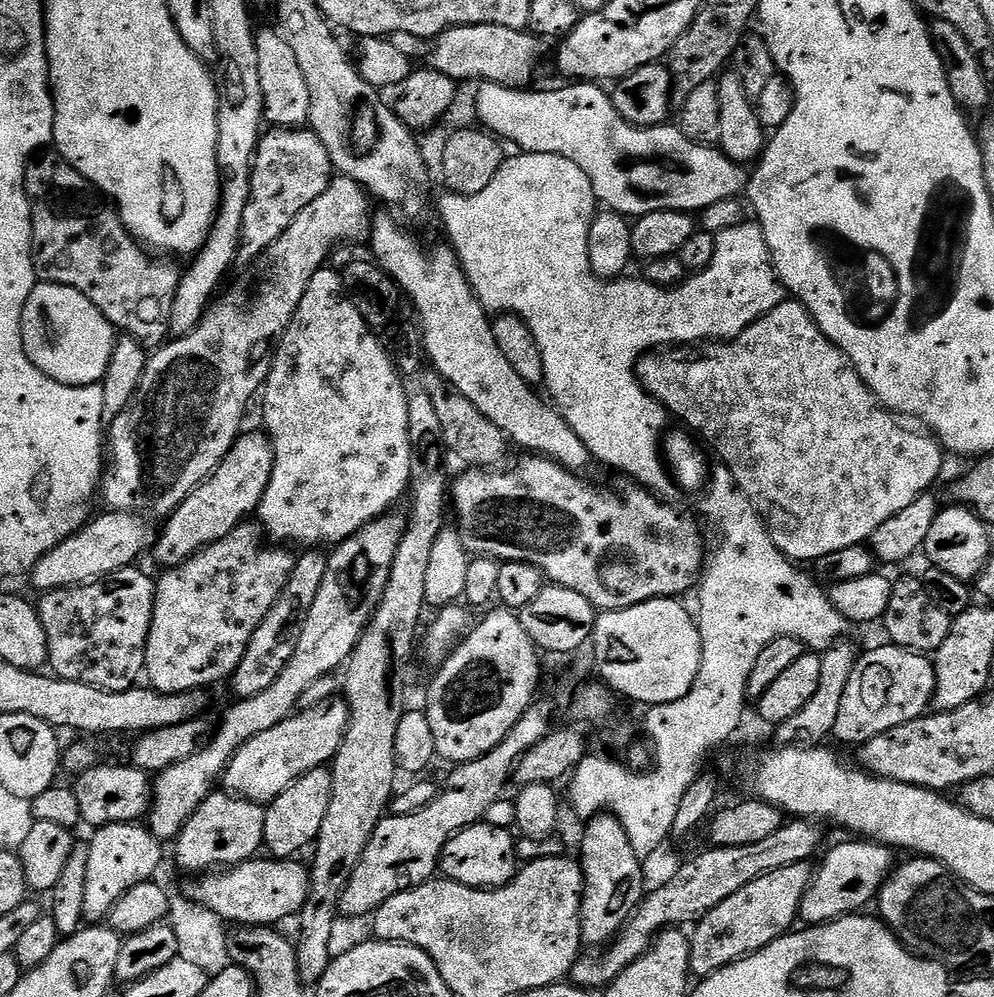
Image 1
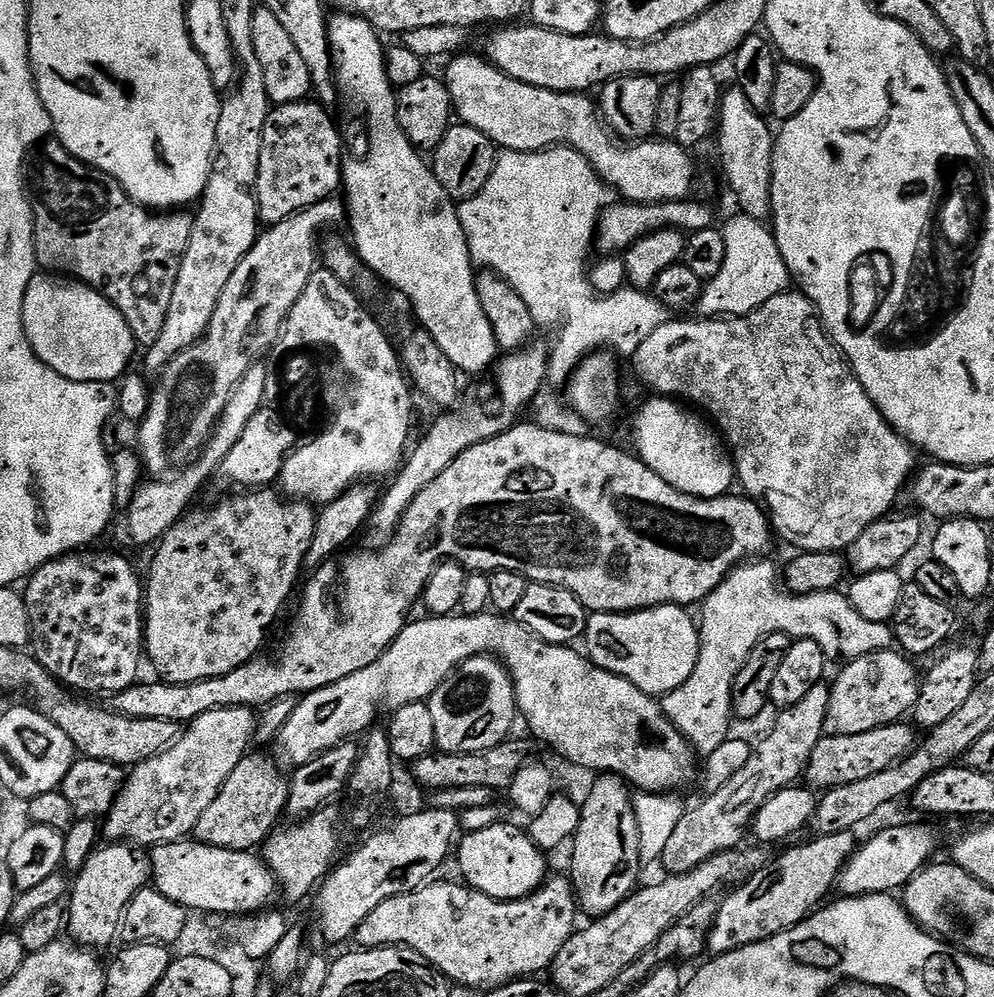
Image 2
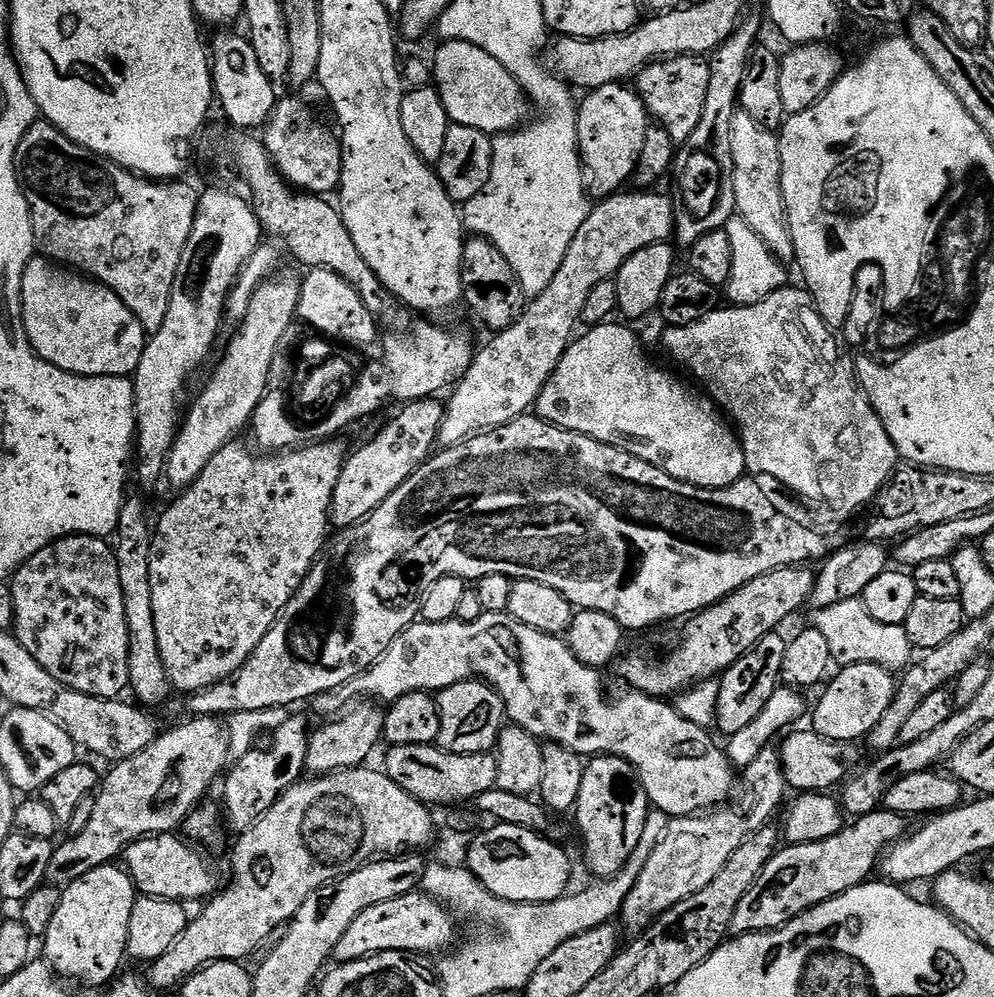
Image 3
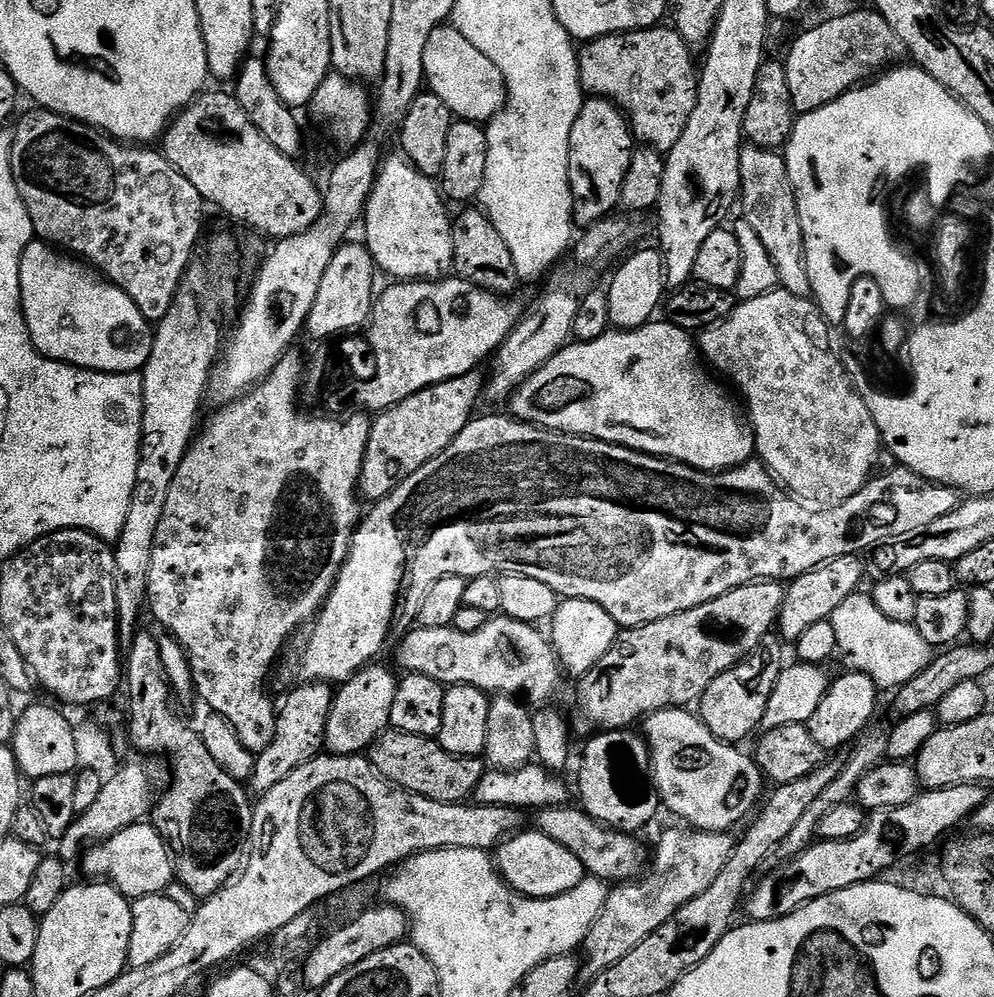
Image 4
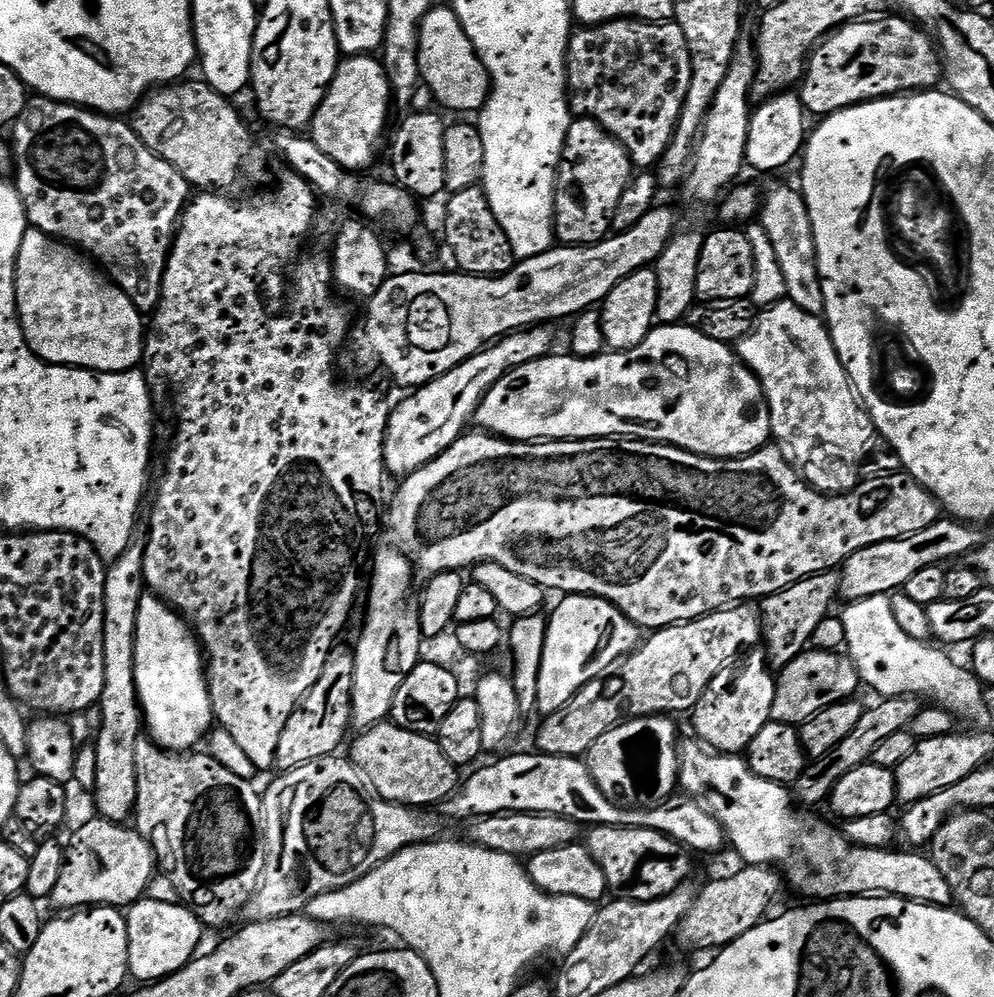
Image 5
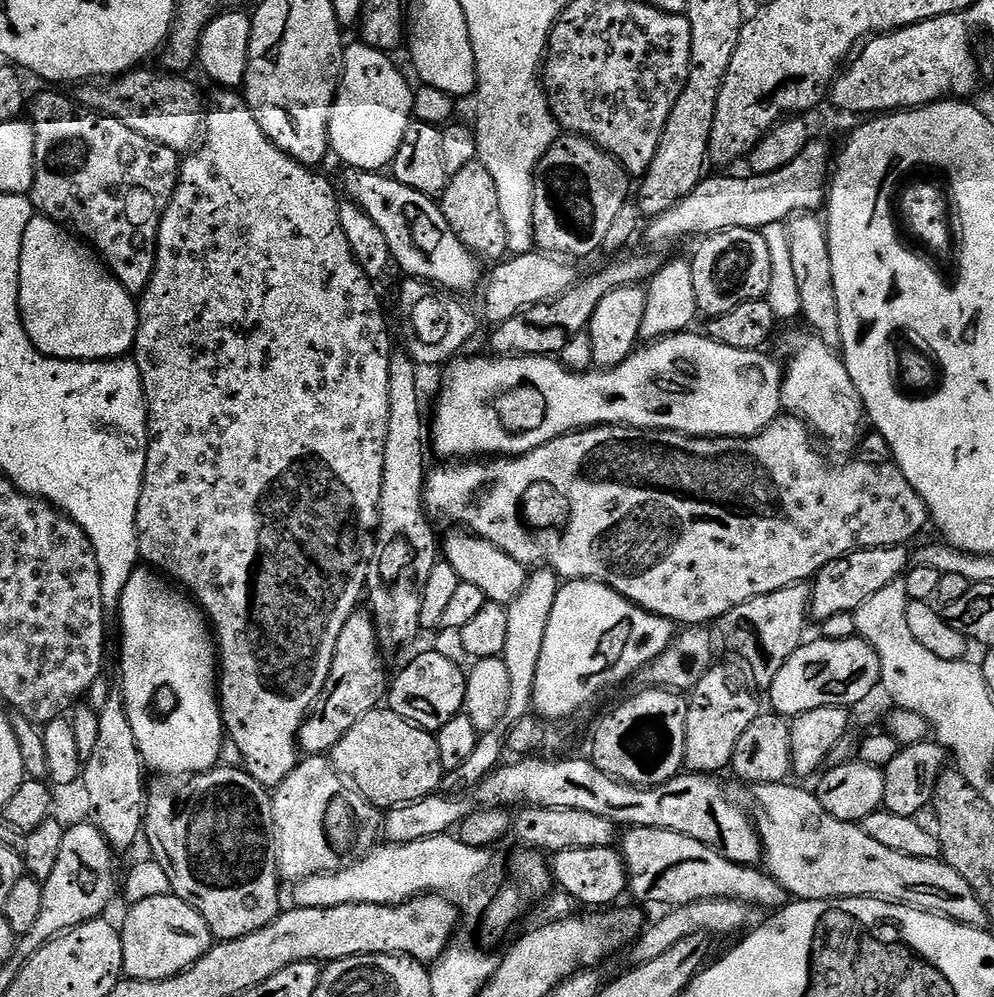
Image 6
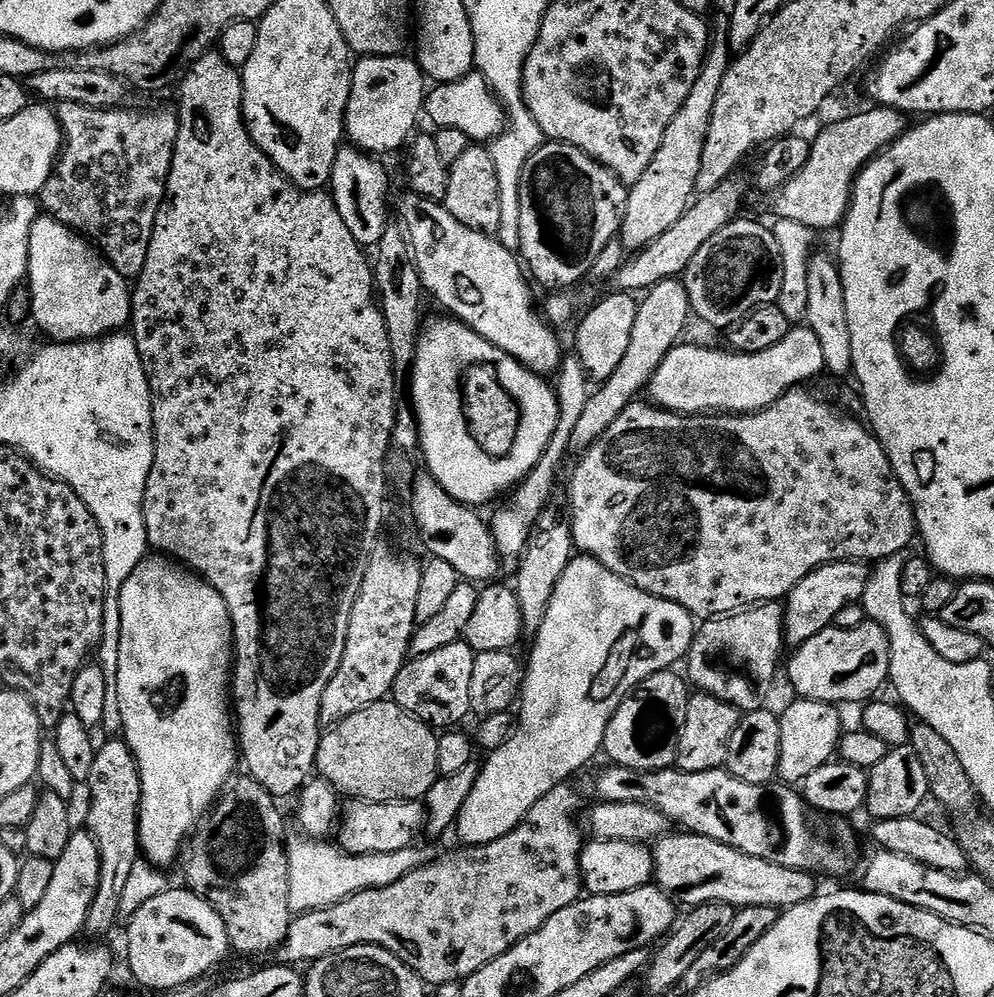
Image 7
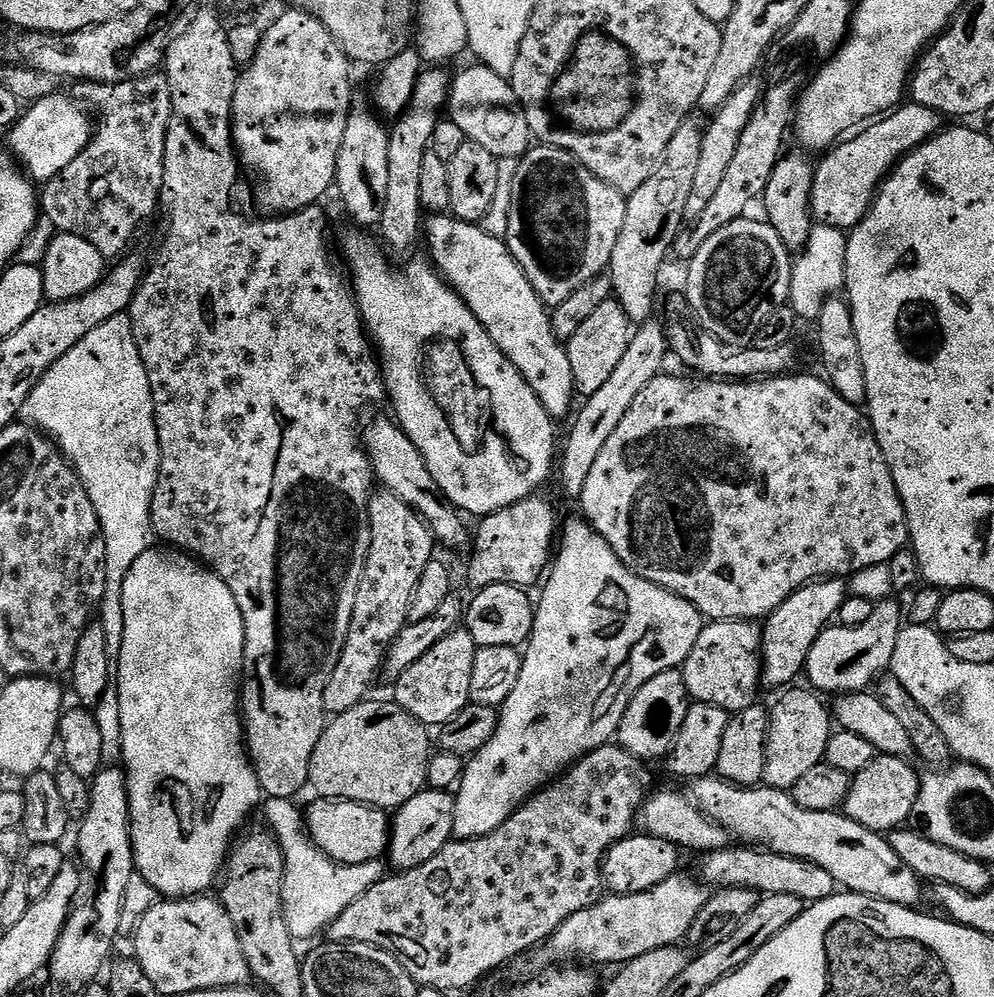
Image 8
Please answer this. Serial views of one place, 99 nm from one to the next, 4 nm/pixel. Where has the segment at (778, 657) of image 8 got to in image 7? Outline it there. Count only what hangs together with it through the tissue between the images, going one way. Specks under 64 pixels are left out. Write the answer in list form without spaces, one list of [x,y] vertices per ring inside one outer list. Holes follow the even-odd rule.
[[[839,560],[833,564],[824,564],[798,586],[786,597],[784,604],[784,639],[789,645],[799,646],[810,642],[814,634],[822,634],[822,630],[833,627],[836,616],[846,610],[846,606],[861,603],[864,599],[864,591],[870,575],[867,563],[858,560]]]

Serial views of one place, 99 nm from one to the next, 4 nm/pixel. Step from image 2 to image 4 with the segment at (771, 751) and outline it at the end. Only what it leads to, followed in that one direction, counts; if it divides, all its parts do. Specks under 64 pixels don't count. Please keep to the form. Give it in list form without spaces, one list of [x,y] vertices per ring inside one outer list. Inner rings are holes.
[[[681,829],[668,830],[661,836],[644,877],[611,889],[599,918],[582,945],[583,951],[588,952],[581,967],[583,981],[592,980],[602,970],[626,958],[635,946],[642,944],[643,939],[658,930],[663,922],[668,922],[681,906],[701,896],[717,880],[735,848],[735,839],[732,840],[729,833]]]

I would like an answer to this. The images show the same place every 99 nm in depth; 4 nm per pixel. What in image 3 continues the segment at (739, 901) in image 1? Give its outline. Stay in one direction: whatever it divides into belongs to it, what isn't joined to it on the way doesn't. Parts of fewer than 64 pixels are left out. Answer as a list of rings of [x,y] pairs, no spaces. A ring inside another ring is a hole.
[[[877,810],[845,823],[833,837],[809,844],[789,843],[781,847],[770,858],[754,886],[746,890],[746,898],[738,902],[732,932],[736,936],[744,936],[748,932],[771,932],[774,928],[789,924],[806,910],[865,883],[875,868],[877,871],[888,849],[904,839],[909,831],[908,824],[909,821],[896,812]]]

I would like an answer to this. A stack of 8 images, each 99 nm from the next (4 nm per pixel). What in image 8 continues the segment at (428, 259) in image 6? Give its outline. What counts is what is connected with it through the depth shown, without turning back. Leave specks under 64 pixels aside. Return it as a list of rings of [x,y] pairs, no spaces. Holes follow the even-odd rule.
[[[436,214],[426,224],[426,244],[432,251],[431,263],[437,272],[444,277],[449,288],[454,288],[456,293],[466,302],[466,306],[482,322],[482,326],[490,334],[494,346],[502,350],[502,354],[517,368],[526,378],[526,382],[534,394],[538,394],[538,400],[546,410],[546,414],[553,421],[571,417],[574,405],[578,400],[576,383],[574,382],[574,370],[570,370],[570,358],[568,349],[556,337],[549,309],[540,300],[540,295],[530,286],[522,266],[510,254],[507,243],[499,236],[492,236],[488,229],[479,223],[467,224],[465,220],[457,220],[451,214]]]

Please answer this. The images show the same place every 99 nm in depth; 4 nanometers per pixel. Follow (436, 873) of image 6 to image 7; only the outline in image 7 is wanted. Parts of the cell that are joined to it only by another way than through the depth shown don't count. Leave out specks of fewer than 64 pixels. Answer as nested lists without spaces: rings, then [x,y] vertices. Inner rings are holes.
[[[299,834],[287,841],[288,869],[290,870],[290,906],[293,913],[303,914],[319,908],[329,908],[362,890],[385,888],[415,871],[425,863],[426,857],[413,846],[394,854],[366,854],[349,856],[347,852],[323,842]]]

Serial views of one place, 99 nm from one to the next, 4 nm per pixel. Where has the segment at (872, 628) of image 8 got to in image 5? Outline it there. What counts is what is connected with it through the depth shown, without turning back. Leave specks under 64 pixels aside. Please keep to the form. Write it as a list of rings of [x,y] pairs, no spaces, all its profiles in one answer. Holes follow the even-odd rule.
[[[805,650],[799,656],[795,656],[790,663],[783,665],[778,672],[776,680],[776,693],[772,699],[772,720],[781,724],[793,726],[803,725],[805,720],[812,716],[817,716],[824,708],[834,706],[843,700],[851,700],[857,695],[856,687],[861,687],[862,681],[860,673],[852,665],[851,659],[847,655],[836,650]]]

